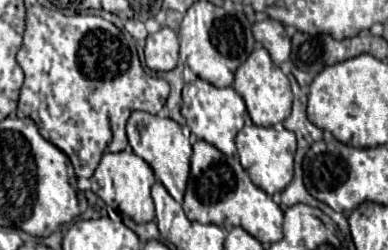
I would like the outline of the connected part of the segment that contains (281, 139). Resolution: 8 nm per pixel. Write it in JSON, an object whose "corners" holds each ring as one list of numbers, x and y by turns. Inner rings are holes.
{"corners":[[246,125,236,135,236,147,242,167,248,171,252,183,266,191,268,195,284,191,294,175,294,151,296,151,296,135,288,129,276,131,274,127,258,127,258,125]]}

